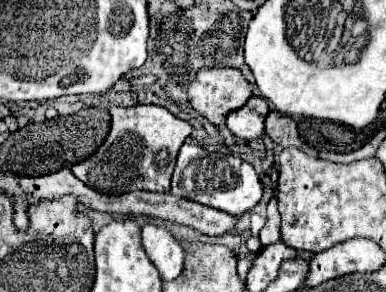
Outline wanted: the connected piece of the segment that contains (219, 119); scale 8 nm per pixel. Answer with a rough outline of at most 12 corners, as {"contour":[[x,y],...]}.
{"contour":[[204,67],[190,105],[214,125],[242,107],[252,85],[234,67]]}

